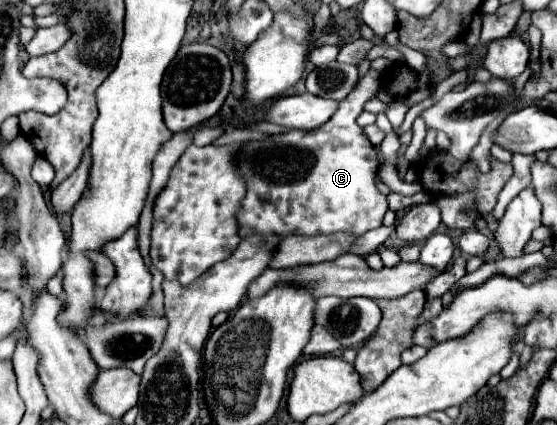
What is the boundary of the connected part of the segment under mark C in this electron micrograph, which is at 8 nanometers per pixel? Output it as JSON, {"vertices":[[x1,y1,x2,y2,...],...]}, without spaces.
{"vertices":[[370,68,358,88,340,102,336,114,320,126,320,130,290,130,240,144,234,160,246,184,246,196,236,212,242,240,254,234,320,236,350,232,352,236,362,236,382,226,388,202,376,188,380,160,376,148,356,124,364,102,370,100,378,88,380,72]]}

